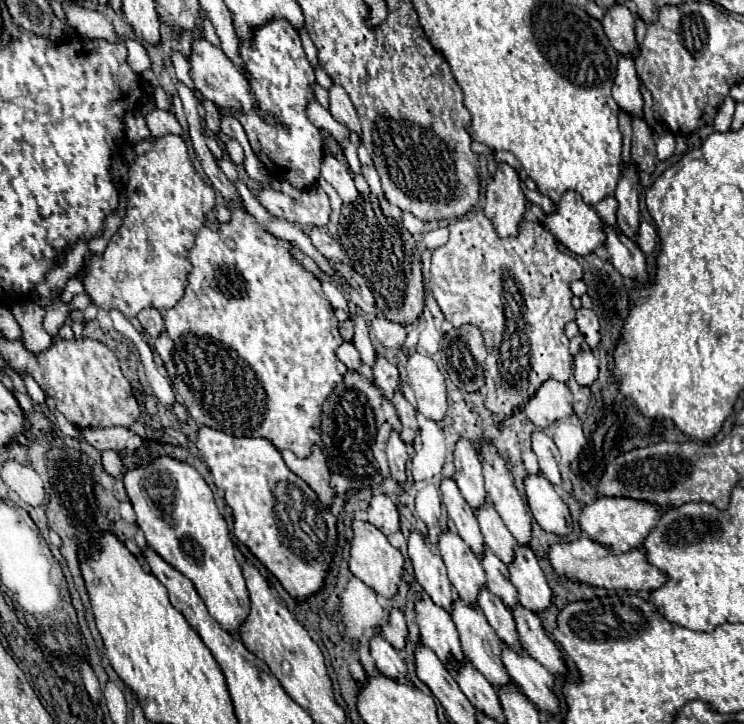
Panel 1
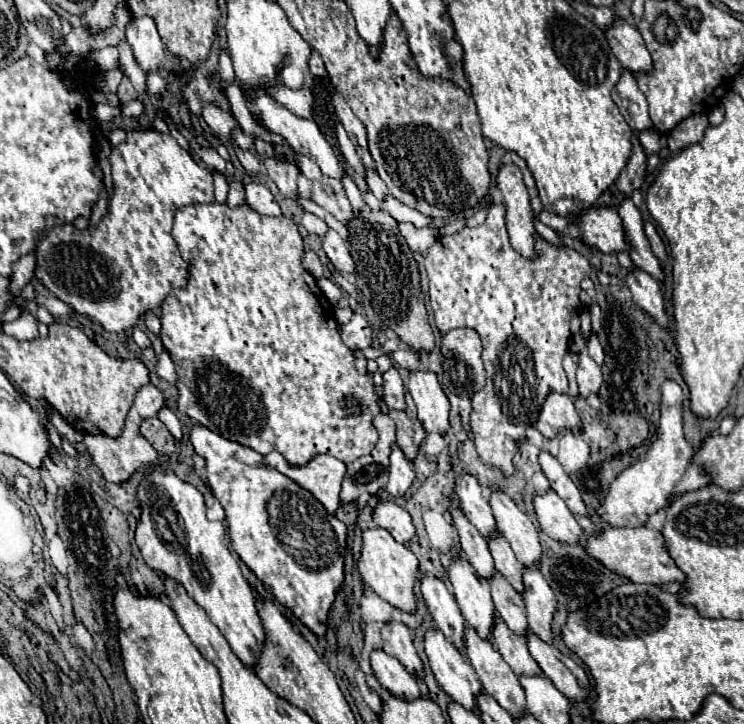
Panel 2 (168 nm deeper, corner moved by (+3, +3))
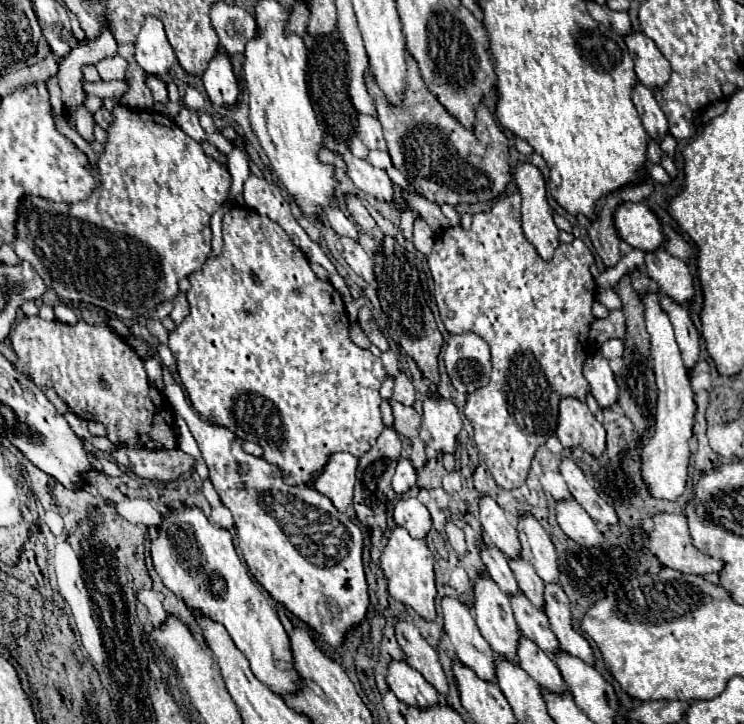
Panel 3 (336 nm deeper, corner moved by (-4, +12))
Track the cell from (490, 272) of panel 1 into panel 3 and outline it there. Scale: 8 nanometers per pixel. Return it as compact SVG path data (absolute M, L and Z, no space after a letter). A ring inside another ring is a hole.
M520 194L504 196L494 202L488 212L474 214L470 230L462 230L460 226L444 230L428 256L436 286L436 304L446 330L450 334L474 332L482 336L492 350L490 384L468 396L464 414L474 428L474 444L482 452L496 484L504 490L514 490L524 484L538 446L554 436L560 400L570 396L586 402L590 394L590 384L582 376L582 366L586 360L588 330L594 322L592 304L596 284L588 270L592 264L594 256L580 238L572 244L560 244L550 262L542 260L522 232Z

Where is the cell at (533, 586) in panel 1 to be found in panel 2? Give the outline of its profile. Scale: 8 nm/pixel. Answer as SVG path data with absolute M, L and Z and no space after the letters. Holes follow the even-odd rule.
M537 567L523 569L523 603L527 609L529 629L541 637L543 641L551 643L551 619L555 613L555 595L545 581L543 573Z

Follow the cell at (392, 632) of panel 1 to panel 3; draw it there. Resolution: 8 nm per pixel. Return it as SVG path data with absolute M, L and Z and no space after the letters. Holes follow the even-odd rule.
M396 622L396 640L408 656L408 664L416 668L442 696L448 694L448 680L438 662L438 652L422 638L412 622Z

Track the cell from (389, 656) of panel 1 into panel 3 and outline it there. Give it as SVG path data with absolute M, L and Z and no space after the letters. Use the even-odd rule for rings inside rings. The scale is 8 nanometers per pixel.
M394 662L388 668L388 686L400 702L414 708L432 708L438 704L438 692L424 676L406 662Z

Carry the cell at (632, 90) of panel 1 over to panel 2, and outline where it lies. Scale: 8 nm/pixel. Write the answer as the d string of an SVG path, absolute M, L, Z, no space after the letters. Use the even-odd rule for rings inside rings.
M627 69L621 71L621 79L615 85L615 91L617 93L613 93L613 101L619 105L619 111L629 123L629 127L637 131L649 129L651 119L647 113L647 101L645 101L645 95L639 91L635 75L631 71Z

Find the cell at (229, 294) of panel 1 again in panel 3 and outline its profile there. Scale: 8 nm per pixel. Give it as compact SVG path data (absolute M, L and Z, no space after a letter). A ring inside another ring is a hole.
M234 206L232 210L228 210L224 214L222 236L224 236L222 254L216 258L208 258L206 264L202 266L202 270L194 272L190 276L192 288L186 292L188 302L190 302L190 312L182 320L182 324L170 332L168 346L178 360L180 382L182 382L194 410L198 414L202 414L208 422L232 430L240 440L250 440L250 442L260 444L264 450L262 458L266 462L278 466L286 474L284 476L286 484L292 484L292 486L310 484L324 470L324 466L328 464L332 454L350 452L356 458L360 458L376 444L376 438L384 430L382 414L380 414L382 398L378 392L382 382L386 380L384 366L382 366L380 358L376 358L370 350L362 350L350 340L350 336L348 336L350 322L348 322L346 308L344 308L344 302L342 302L338 290L328 280L318 280L318 276L310 268L310 262L306 260L306 256L302 256L302 250L298 246L294 246L294 242L286 236L286 232L280 228L280 224L274 224L270 218L260 216L258 212L250 212L250 208L246 208L246 206Z

